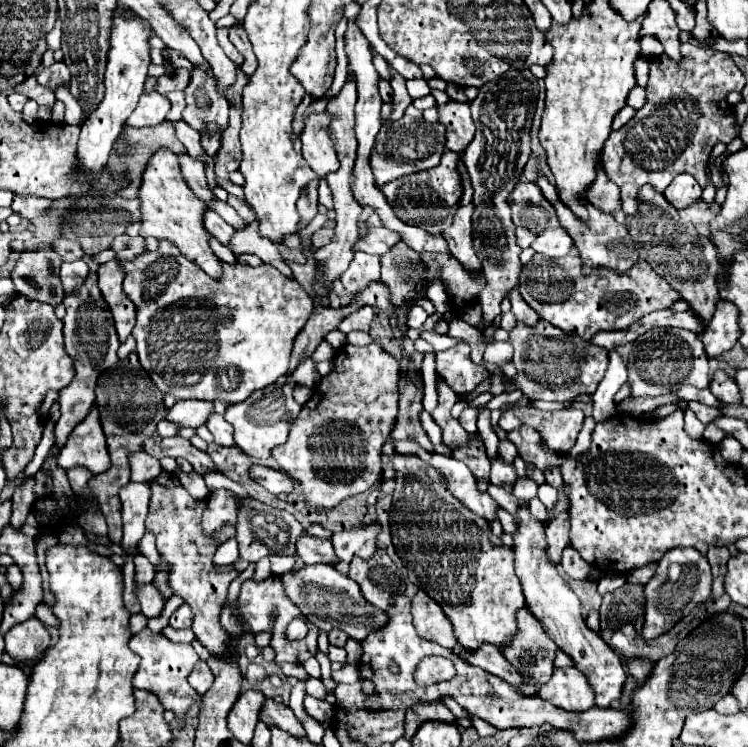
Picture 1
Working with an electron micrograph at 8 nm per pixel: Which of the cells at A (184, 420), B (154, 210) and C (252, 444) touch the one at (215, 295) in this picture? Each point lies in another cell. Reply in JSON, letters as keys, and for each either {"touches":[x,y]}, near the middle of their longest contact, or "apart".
{"A":{"touches":[196,399]},"B":{"touches":[193,261]},"C":{"touches":[239,402]}}

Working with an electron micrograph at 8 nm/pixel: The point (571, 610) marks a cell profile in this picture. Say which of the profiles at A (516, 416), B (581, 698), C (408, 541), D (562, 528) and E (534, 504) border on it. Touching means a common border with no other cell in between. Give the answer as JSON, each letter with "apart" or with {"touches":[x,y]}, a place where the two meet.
{"A":"apart","B":{"touches":[588,681]},"C":{"touches":[517,577]},"D":{"touches":[545,548]},"E":{"touches":[535,518]}}

